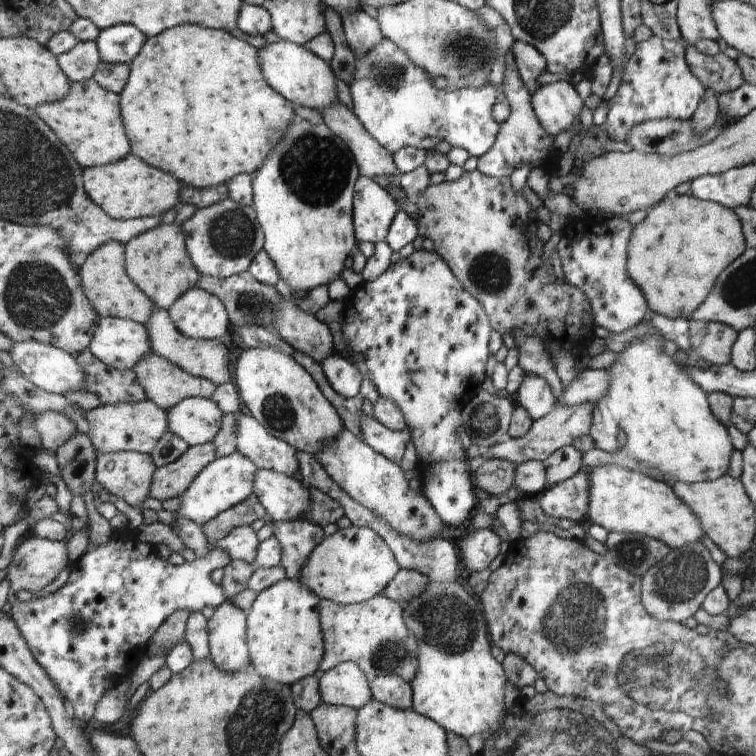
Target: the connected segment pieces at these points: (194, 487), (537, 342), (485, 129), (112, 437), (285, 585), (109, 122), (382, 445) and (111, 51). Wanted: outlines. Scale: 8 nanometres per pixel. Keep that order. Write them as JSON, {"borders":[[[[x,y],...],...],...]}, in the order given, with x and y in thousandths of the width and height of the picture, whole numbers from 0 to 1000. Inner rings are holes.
{"borders":[[[[313,597],[303,603],[284,607],[262,627],[261,634],[238,657],[235,683],[249,685],[267,698],[272,690],[282,689],[288,680],[308,673],[310,669],[329,659],[336,651],[339,627],[341,627],[339,614]]],[[[696,444],[694,454],[688,458],[685,483],[698,493],[704,493],[720,500],[733,525],[737,528],[737,536],[745,536],[738,532],[743,521],[743,504],[733,487],[730,474],[720,460],[720,452],[712,444]]],[[[505,50],[495,66],[470,77],[462,119],[467,148],[489,179],[517,205],[537,194],[558,201],[574,200],[582,188],[614,196],[635,210],[656,192],[663,167],[651,151],[661,128],[648,108],[632,116],[619,115],[590,122],[575,115],[571,102],[548,83],[537,67],[519,53]]],[[[197,528],[187,532],[161,532],[161,534],[135,534],[114,545],[119,561],[119,577],[127,594],[135,599],[179,597],[200,602],[206,585],[222,570],[222,545]]],[[[380,763],[339,788],[327,812],[331,878],[341,893],[347,893],[347,897],[354,897],[360,902],[376,905],[376,907],[388,907],[399,897],[418,893],[421,878],[429,865],[421,796],[423,796],[421,788],[413,786],[402,772]]],[[[126,104],[101,108],[95,122],[82,135],[63,135],[48,140],[54,156],[79,180],[111,224],[140,220],[164,212],[175,204],[175,190],[161,151],[160,126],[140,119]]],[[[479,548],[476,571],[479,571],[480,585],[493,591],[500,601],[505,601],[517,611],[524,612],[525,616],[530,616],[537,589],[542,583],[542,566],[540,563],[532,570],[516,569],[495,553]]],[[[156,32],[134,42],[128,52],[139,82],[167,83],[176,79],[193,57],[194,49],[175,32]]]]}

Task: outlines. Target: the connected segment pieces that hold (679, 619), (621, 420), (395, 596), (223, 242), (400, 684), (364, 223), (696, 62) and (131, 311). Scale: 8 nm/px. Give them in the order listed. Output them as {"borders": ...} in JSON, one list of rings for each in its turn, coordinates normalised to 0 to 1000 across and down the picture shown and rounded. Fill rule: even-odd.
{"borders":[[[[926,716],[915,717],[886,726],[870,746],[857,751],[848,765],[848,791],[862,817],[903,825],[910,817],[918,816],[934,788],[942,783],[942,778],[955,772],[956,765],[956,750],[944,743],[937,725]]],[[[849,444],[817,467],[815,479],[804,487],[807,505],[802,536],[831,579],[828,589],[815,599],[799,599],[794,594],[783,594],[770,599],[770,616],[828,616],[833,622],[854,627],[857,619],[870,619],[876,627],[884,627],[886,635],[899,635],[907,639],[929,639],[954,632],[963,624],[966,603],[968,603],[968,585],[960,566],[950,558],[943,545],[939,545],[938,529],[931,524],[931,516],[913,495],[896,481],[889,471],[884,471],[878,462],[878,448],[873,444]]],[[[530,751],[525,763],[507,782],[512,791],[519,791],[526,799],[545,794],[548,788],[558,786],[566,775],[567,766],[550,754]]],[[[306,263],[262,276],[239,300],[241,310],[246,310],[246,331],[251,325],[251,336],[257,336],[255,352],[266,364],[302,369],[310,362],[325,361],[349,329],[351,307],[341,295],[340,279]]],[[[495,894],[488,899],[492,909],[492,926],[500,926],[515,934],[546,938],[546,917],[542,903],[532,899],[529,894]]],[[[474,235],[474,257],[468,257],[467,299],[474,304],[474,320],[497,323],[511,317],[516,299],[529,280],[524,265],[513,253],[489,238]]],[[[907,57],[906,78],[914,95],[927,111],[947,124],[963,124],[981,114],[984,101],[974,81],[958,70],[947,74],[929,71],[921,61]]],[[[153,317],[140,320],[119,339],[114,351],[106,354],[108,376],[111,376],[114,392],[119,394],[119,399],[123,399],[134,418],[171,422],[190,430],[190,426],[198,421],[198,415],[204,415],[206,405],[172,369],[167,357],[167,344],[167,324]]]]}

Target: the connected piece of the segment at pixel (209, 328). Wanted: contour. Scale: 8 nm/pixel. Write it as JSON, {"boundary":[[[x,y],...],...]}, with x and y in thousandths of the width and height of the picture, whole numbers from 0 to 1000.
{"boundary":[[[261,380],[230,399],[222,413],[239,442],[255,450],[291,450],[304,431],[298,402]]]}

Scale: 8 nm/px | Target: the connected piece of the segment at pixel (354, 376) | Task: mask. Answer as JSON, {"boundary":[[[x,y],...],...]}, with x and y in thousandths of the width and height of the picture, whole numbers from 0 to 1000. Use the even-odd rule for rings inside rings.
{"boundary":[[[431,471],[425,481],[431,501],[448,524],[463,528],[478,520],[481,499],[455,471]]]}

